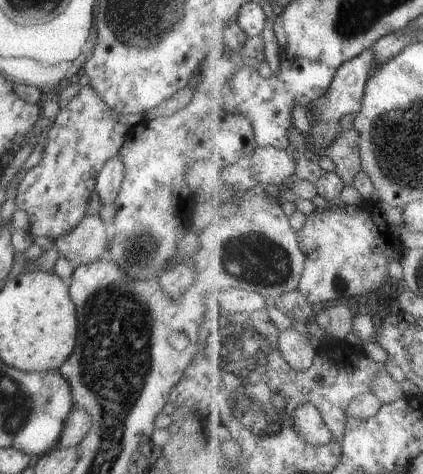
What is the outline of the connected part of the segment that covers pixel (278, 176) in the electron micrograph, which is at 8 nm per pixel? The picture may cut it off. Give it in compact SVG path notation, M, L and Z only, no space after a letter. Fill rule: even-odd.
M273 145L257 146L251 156L254 180L267 186L281 185L296 169L297 160L290 149L280 150Z

